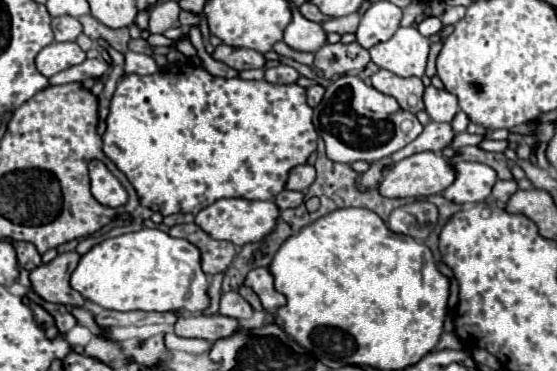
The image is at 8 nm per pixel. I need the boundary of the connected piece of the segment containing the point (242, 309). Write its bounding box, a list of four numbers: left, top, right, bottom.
[219,292,253,320]

